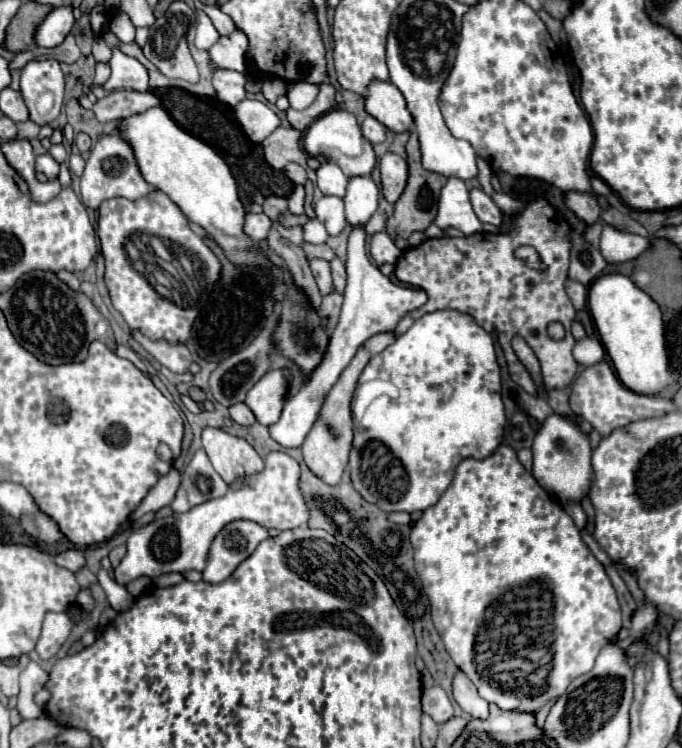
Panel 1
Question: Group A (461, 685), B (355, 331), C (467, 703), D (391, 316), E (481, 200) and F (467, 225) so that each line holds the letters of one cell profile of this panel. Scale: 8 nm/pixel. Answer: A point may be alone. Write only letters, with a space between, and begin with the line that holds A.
A C
B D
E
F

